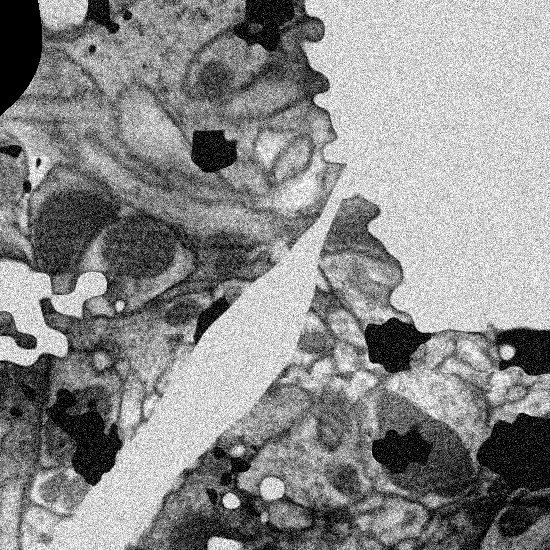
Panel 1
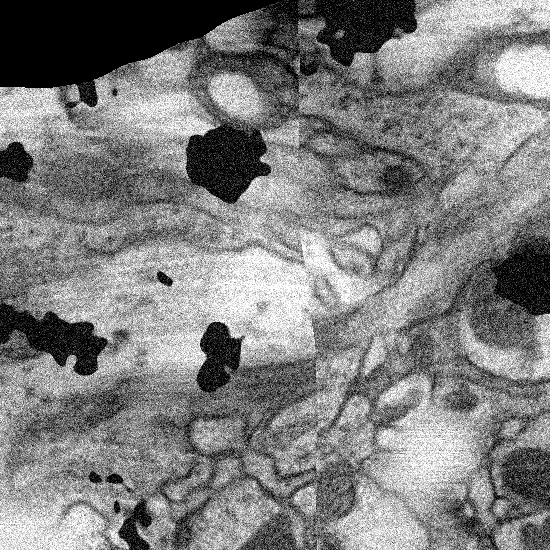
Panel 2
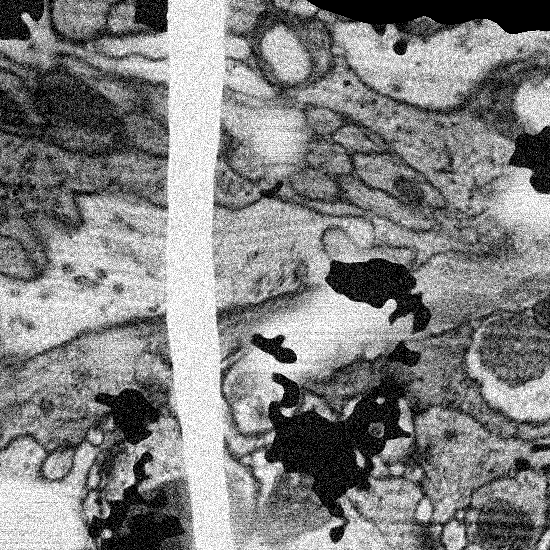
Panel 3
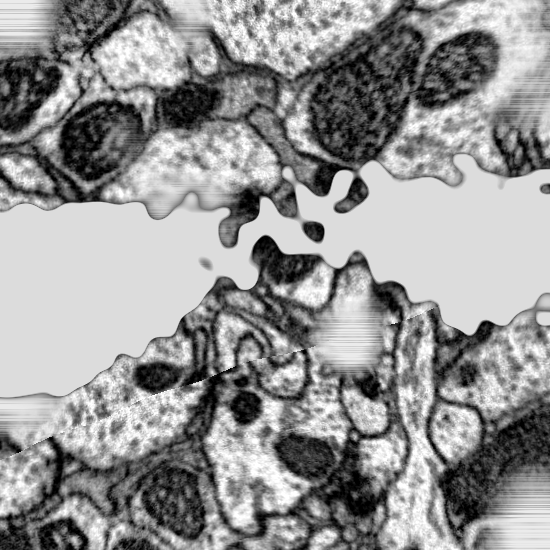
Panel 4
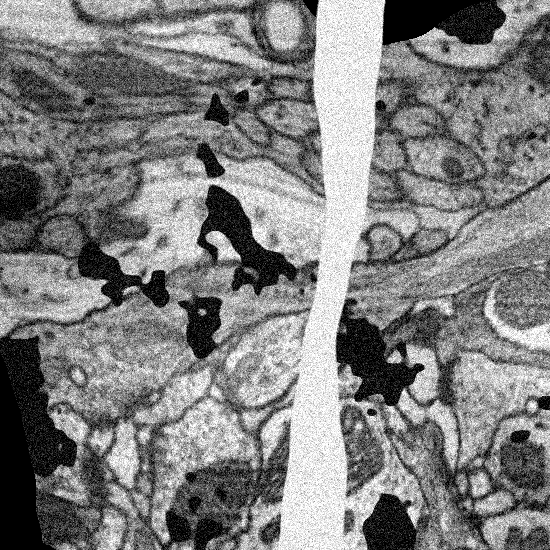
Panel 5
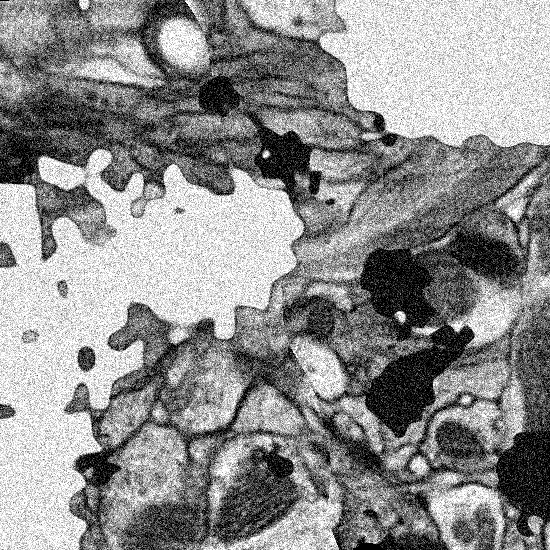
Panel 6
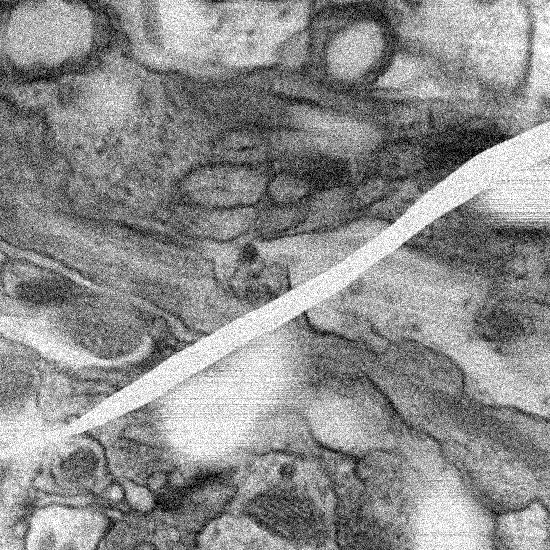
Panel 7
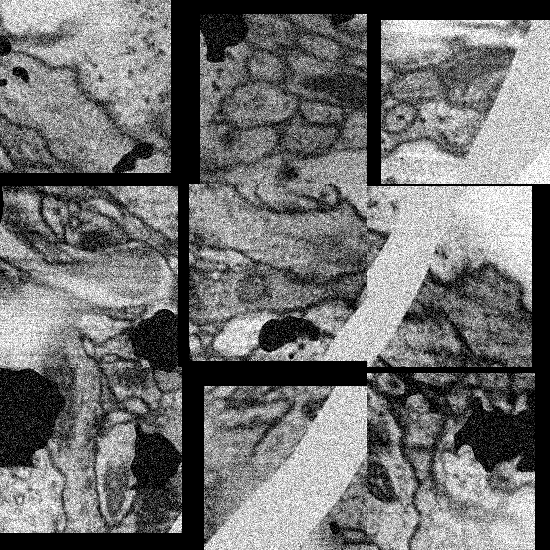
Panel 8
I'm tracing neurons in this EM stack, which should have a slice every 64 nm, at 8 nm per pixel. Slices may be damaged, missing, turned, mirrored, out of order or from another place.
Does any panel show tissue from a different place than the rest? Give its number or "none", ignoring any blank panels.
4

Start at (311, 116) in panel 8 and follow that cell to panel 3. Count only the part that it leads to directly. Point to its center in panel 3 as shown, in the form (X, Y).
(335, 160)

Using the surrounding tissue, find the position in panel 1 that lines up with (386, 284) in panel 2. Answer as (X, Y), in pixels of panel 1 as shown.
(265, 206)

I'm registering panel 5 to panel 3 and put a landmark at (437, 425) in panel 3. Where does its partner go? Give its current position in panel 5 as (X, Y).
(456, 362)

